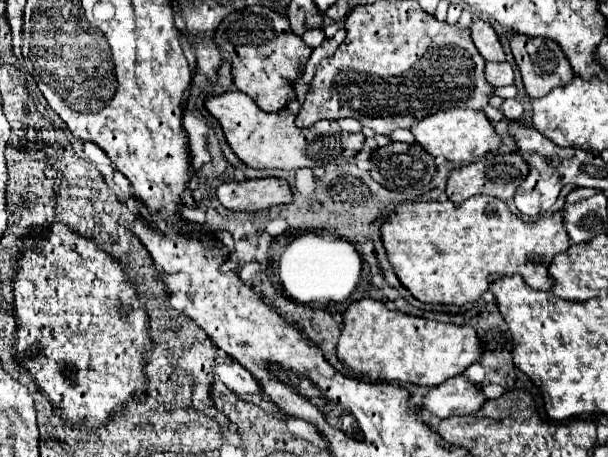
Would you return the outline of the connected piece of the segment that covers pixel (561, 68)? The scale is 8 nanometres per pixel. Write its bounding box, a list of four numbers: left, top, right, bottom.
[510,34,574,100]

